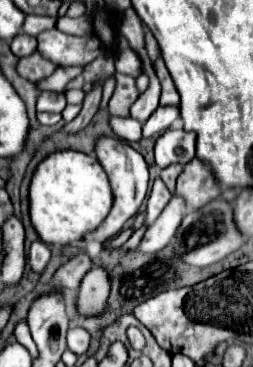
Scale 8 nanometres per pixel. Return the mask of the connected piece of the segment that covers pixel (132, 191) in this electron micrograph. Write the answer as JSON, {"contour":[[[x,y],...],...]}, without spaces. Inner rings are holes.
{"contour":[[[100,136],[94,144],[94,152],[96,152],[96,158],[102,164],[102,168],[104,168],[108,180],[110,180],[114,202],[112,202],[112,212],[104,218],[104,222],[96,230],[92,230],[84,236],[84,242],[80,244],[80,248],[84,248],[84,244],[90,242],[90,240],[106,242],[106,240],[114,238],[122,230],[124,222],[140,212],[140,206],[142,206],[142,202],[146,198],[146,192],[148,192],[148,164],[142,158],[142,154],[138,154],[126,142],[122,142],[118,138],[110,138],[110,136]]]}

